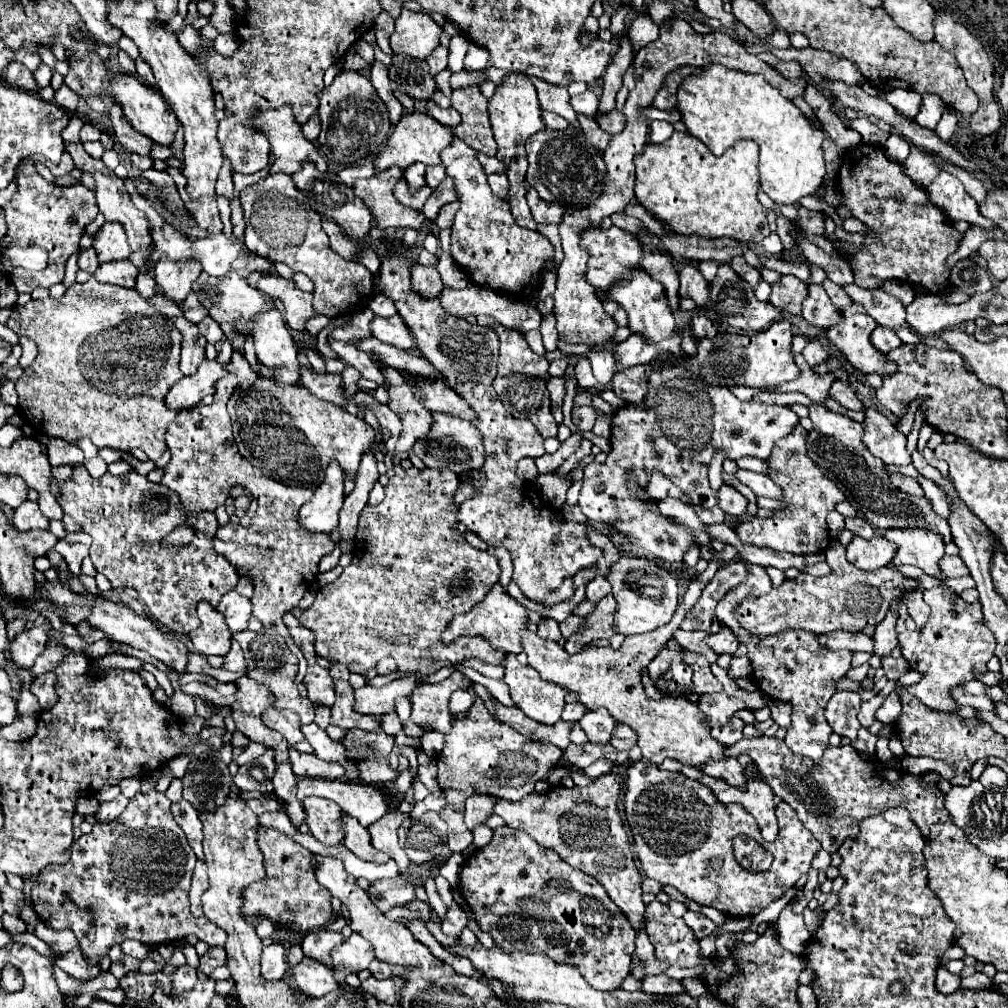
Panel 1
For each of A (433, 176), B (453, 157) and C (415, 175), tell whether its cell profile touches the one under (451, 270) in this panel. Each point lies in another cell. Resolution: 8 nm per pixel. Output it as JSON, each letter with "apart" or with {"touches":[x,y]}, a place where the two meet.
{"A":"apart","B":{"touches":[459,267]},"C":"apart"}

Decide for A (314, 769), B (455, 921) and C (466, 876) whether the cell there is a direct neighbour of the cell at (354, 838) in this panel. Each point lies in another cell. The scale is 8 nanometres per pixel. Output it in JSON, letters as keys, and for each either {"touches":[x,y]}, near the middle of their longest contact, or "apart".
{"A":"apart","B":"apart","C":"apart"}

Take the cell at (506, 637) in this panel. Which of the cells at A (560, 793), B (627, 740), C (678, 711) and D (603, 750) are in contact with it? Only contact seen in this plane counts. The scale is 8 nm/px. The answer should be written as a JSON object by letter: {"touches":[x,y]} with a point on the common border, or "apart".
{"A":"apart","B":"apart","C":{"touches":[521,640]},"D":"apart"}

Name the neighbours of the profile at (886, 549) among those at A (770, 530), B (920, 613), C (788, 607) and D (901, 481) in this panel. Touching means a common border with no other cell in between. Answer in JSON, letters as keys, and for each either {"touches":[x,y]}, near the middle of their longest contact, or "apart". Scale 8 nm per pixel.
{"A":"apart","B":"apart","C":{"touches":[862,568]},"D":"apart"}

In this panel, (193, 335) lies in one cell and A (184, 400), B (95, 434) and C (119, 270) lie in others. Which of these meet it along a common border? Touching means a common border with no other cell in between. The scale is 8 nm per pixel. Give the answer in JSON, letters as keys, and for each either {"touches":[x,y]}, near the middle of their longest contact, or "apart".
{"A":{"touches":[196,369]},"B":{"touches":[180,348]},"C":"apart"}

